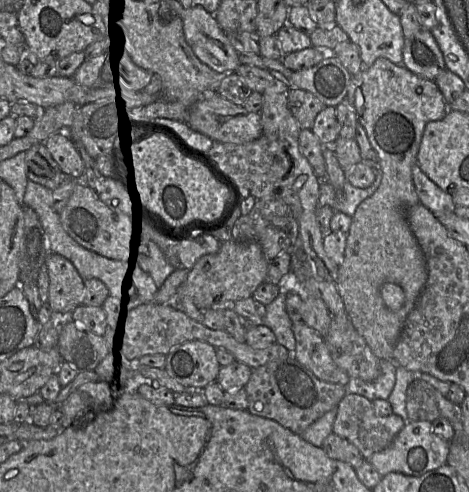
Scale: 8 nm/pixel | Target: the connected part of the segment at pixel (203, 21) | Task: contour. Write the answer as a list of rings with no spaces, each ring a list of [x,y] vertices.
[[[201,6],[184,9],[183,32],[197,58],[219,75],[235,72],[241,64],[239,53],[218,25],[213,14]]]

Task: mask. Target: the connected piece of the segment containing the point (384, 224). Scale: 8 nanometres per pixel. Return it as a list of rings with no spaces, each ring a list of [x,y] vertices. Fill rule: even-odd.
[[[378,58],[369,68],[363,68],[358,74],[352,75],[346,100],[353,106],[358,122],[365,128],[377,153],[382,179],[376,191],[358,205],[352,217],[344,260],[338,266],[336,285],[347,315],[373,354],[379,359],[392,361],[405,320],[417,303],[428,278],[425,256],[405,215],[408,207],[420,203],[412,179],[412,167],[417,163],[417,153],[426,124],[443,119],[449,105],[434,80],[423,78],[402,64],[394,64],[386,58]],[[386,282],[399,285],[404,291],[404,302],[398,310],[389,309],[381,297],[380,289]]]

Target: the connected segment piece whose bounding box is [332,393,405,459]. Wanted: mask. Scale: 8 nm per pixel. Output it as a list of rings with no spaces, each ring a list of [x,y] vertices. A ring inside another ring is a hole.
[[[346,393],[337,404],[332,431],[354,444],[365,459],[391,445],[397,434],[405,425],[405,420],[392,413],[389,416],[378,416],[374,412],[372,401],[359,394]]]

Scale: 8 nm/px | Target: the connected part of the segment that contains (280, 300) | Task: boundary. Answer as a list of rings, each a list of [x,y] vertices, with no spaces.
[[[285,281],[284,284],[281,285],[281,292],[278,296],[266,305],[263,324],[274,332],[279,344],[293,353],[296,347],[296,339],[292,329],[292,320],[286,311],[286,295],[289,285],[290,282]]]

